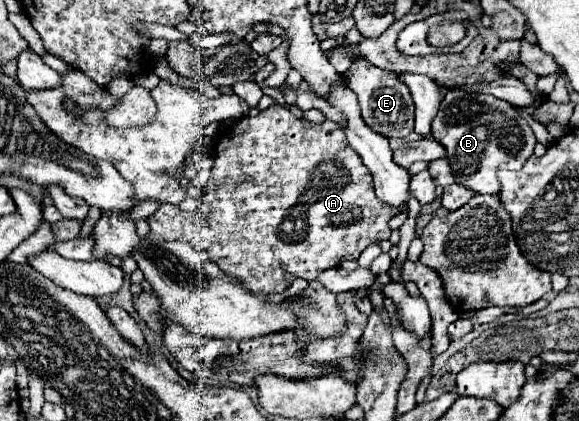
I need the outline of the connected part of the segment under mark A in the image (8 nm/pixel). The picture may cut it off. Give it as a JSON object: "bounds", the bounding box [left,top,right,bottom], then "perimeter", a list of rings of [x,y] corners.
{"bounds":[147,104,397,296],"perimeter":[[[273,104],[255,118],[239,118],[217,136],[215,164],[203,188],[201,206],[195,212],[185,212],[179,206],[161,204],[157,212],[147,218],[151,240],[183,240],[209,252],[209,258],[223,272],[237,278],[249,292],[263,296],[287,288],[285,272],[311,282],[321,270],[335,268],[341,260],[357,260],[369,244],[389,238],[389,220],[397,212],[381,204],[375,196],[371,172],[367,172],[359,154],[345,142],[337,122],[325,120],[311,128],[301,118],[293,116],[287,106]]]}

